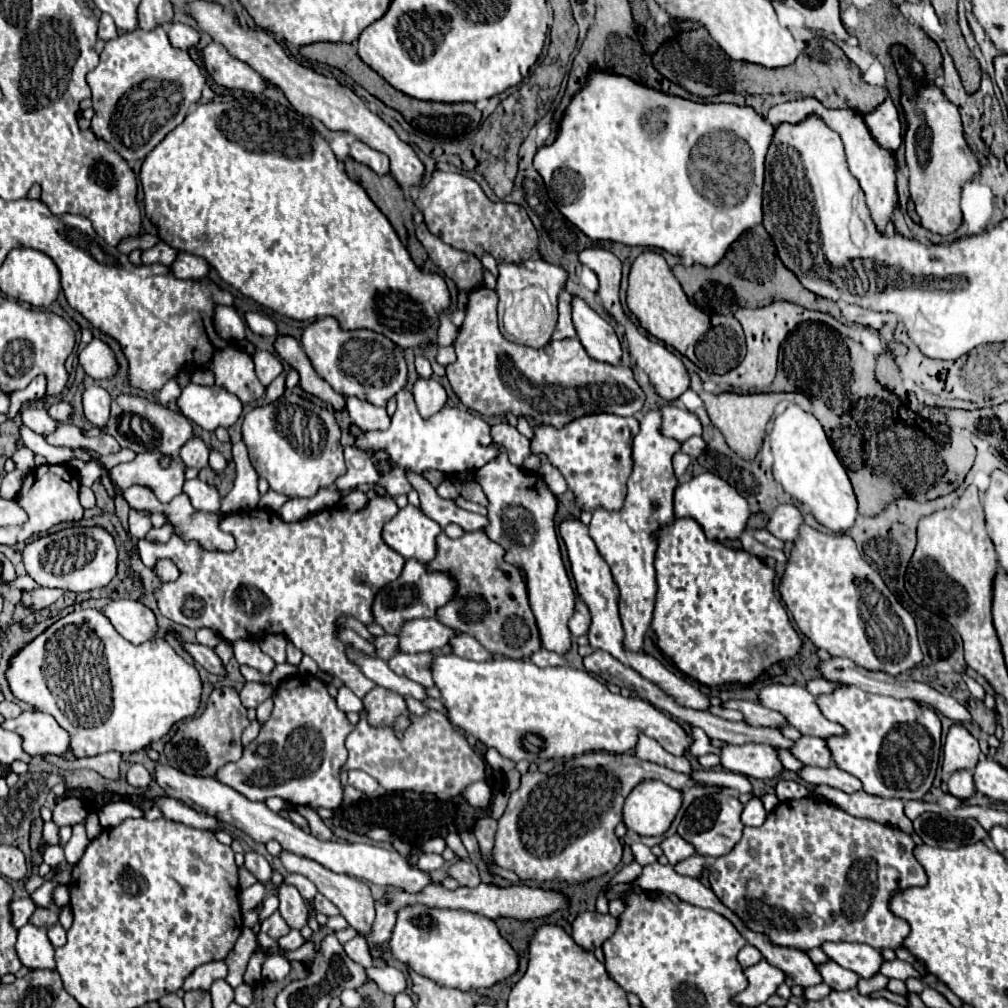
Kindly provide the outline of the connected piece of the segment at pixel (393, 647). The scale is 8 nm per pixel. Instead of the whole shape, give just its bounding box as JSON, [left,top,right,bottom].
[375,634,399,662]

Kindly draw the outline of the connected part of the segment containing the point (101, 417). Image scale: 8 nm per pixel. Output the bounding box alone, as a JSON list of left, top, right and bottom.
[83,386,111,430]

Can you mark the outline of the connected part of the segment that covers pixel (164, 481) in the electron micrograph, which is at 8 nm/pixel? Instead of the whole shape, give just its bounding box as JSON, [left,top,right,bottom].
[107,452,183,502]

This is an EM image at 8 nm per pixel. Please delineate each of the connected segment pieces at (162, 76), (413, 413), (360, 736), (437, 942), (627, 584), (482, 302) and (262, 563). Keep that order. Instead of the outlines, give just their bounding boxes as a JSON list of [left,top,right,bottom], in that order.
[[87,28,205,162],[355,390,497,498],[343,710,485,798],[389,904,519,990],[589,410,681,652],[447,288,645,428],[137,496,405,698]]

